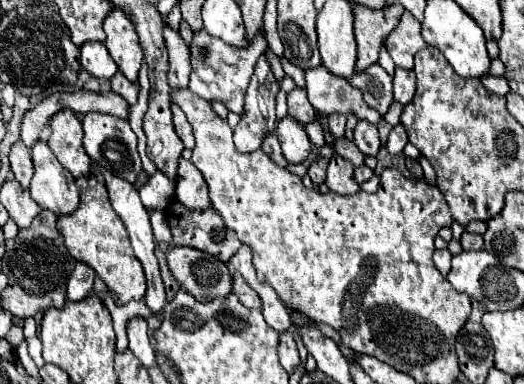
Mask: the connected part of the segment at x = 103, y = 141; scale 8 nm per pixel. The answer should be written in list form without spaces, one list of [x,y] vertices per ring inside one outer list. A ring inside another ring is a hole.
[[[87,113],[83,117],[83,131],[85,131],[85,139],[83,139],[85,151],[95,163],[99,163],[105,171],[111,171],[113,175],[129,183],[137,181],[141,171],[141,159],[137,153],[137,137],[127,121],[103,113]]]

